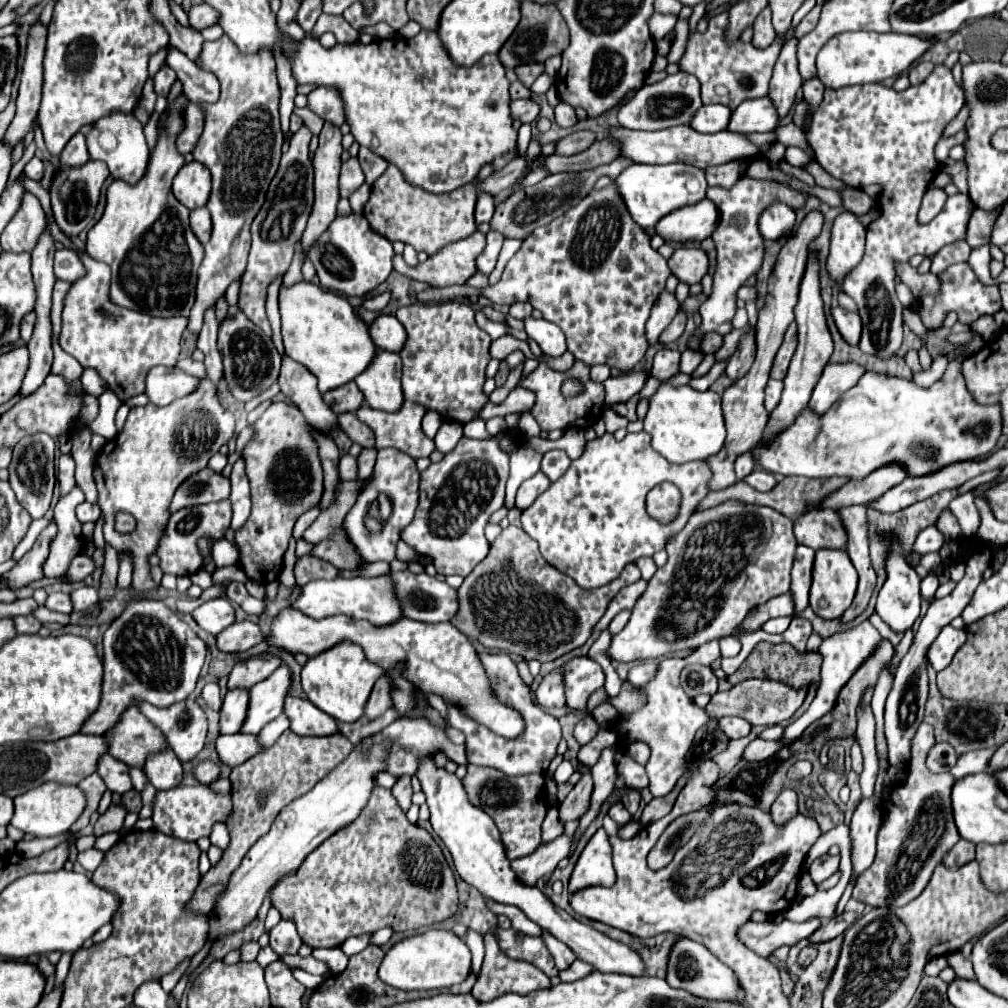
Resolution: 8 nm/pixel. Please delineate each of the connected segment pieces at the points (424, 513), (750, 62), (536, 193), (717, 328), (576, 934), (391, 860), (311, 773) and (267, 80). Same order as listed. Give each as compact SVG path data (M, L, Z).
M462 436L452 452L420 472L420 502L400 538L420 556L430 556L438 574L468 576L490 550L484 526L504 504L506 480L508 454L498 448L498 442Z
M720 12L710 18L706 32L690 32L678 66L682 72L694 74L700 80L704 104L724 104L734 110L744 100L766 96L772 68L780 54L780 42L776 40L770 48L760 50L742 40L726 40L726 28L728 12Z
M618 156L618 160L606 164L606 166L598 166L598 168L592 168L592 170L582 170L582 172L558 172L558 174L550 174L548 178L544 178L542 182L538 182L536 186L528 186L528 188L522 188L522 190L516 190L506 202L502 202L498 208L496 208L496 214L490 222L492 230L498 230L502 232L506 238L518 238L518 240L524 240L532 234L534 228L538 226L544 226L544 224L550 224L554 218L562 216L566 210L570 210L572 206L576 206L590 190L592 186L596 184L596 180L600 176L610 176L612 180L624 170L628 168L630 164L630 158L626 156Z
M742 176L738 180L738 184L734 184L734 188L730 188L730 192L722 192L722 188L708 188L706 196L718 206L718 212L720 212L718 226L712 234L712 240L718 250L718 268L714 274L714 292L700 306L702 324L694 330L688 343L688 348L695 351L701 351L700 342L702 342L704 334L708 334L708 332L728 334L732 330L732 318L736 312L736 290L744 284L744 280L748 276L754 276L762 264L762 256L764 256L762 242L764 240L758 232L758 212L762 212L762 208L766 208L766 204L770 204L774 200L786 200L786 204L790 204L790 208L800 208L800 206L804 206L804 202L808 198L806 194L800 194L778 182L752 180L746 176Z
M426 756L420 760L416 776L422 784L422 792L426 794L426 804L430 808L430 824L444 842L444 846L450 850L456 872L466 884L474 886L482 896L494 902L520 908L532 922L536 922L554 938L562 940L576 954L576 958L592 964L598 972L616 972L628 976L644 974L642 960L638 960L638 954L632 948L628 948L626 944L618 944L616 940L610 940L592 926L578 922L566 910L554 906L552 900L544 896L538 886L526 886L518 880L516 872L510 868L510 860L506 858L506 850L498 836L498 828L494 828L494 822L490 820L490 816L486 816L486 812L470 804L462 782L454 774L448 774L444 768L436 768L434 758Z
M374 788L362 816L306 856L292 876L282 878L272 888L270 900L282 918L290 918L298 926L302 942L310 948L334 948L350 936L370 934L380 928L392 928L394 932L416 930L442 922L458 910L454 874L444 860L440 846L424 828L408 822L392 792L386 788Z
M286 730L278 738L278 742L270 746L264 754L258 754L246 760L244 764L232 768L230 782L232 782L234 816L230 818L230 824L228 824L230 846L224 852L218 866L210 868L210 872L202 876L196 888L194 900L190 902L190 910L208 914L214 908L216 898L226 890L228 876L232 876L232 872L238 868L246 852L256 844L256 840L264 836L264 832L270 830L274 816L278 816L278 812L284 806L288 806L292 800L310 792L310 788L314 788L318 780L330 774L338 766L338 762L342 762L352 752L352 748L354 746L342 734L322 736L322 738L318 736L304 738L304 736L294 734L292 730Z
M224 34L216 42L204 42L202 60L198 66L216 74L222 86L216 104L204 104L206 124L198 146L192 156L212 172L212 194L206 208L212 214L212 238L204 246L206 256L198 270L196 302L190 312L188 330L198 336L202 328L202 314L210 304L226 292L232 280L240 278L246 270L250 250L250 224L264 204L266 190L274 178L282 156L282 132L278 116L278 80L274 56L268 48L254 54L244 54Z

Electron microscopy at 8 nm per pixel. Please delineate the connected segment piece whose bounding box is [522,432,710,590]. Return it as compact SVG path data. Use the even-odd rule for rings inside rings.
M646 432L628 434L622 442L616 442L612 434L604 434L602 438L594 438L588 442L586 452L574 460L568 472L552 482L552 486L542 492L530 508L522 512L522 528L540 544L540 554L550 562L556 570L568 574L576 580L578 586L590 590L608 584L618 578L626 564L636 562L640 556L652 556L658 550L664 550L666 540L684 528L686 520L698 506L698 502L708 494L706 480L710 480L710 470L706 462L690 462L690 464L670 464L650 446L650 436ZM662 482L672 482L678 486L682 500L676 518L662 526L646 512L646 494Z

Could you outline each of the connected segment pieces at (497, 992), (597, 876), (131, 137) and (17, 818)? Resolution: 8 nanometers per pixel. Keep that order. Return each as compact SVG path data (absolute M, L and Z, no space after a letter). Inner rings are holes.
M490 930L490 932L484 934L484 944L486 944L486 958L484 958L484 964L482 964L482 972L480 972L480 976L478 976L478 980L476 980L474 988L472 988L472 996L478 1002L490 1002L490 1000L494 1000L494 998L498 998L502 994L508 994L508 992L528 994L528 992L552 986L550 978L546 974L542 974L542 970L536 968L534 964L506 958L502 954L502 950L498 948L496 940L494 940L494 930Z
M600 828L580 854L568 890L578 892L588 886L612 886L614 882L616 882L616 872L612 866L608 834L604 832L604 828Z
M114 110L102 120L94 122L94 128L86 134L86 146L92 160L102 160L108 166L112 178L120 178L128 184L134 184L142 178L144 168L148 166L150 160L150 148L144 138L142 124L134 118L134 114L126 114L126 112Z
M46 782L14 798L14 806L16 806L16 812L10 824L20 828L22 832L44 838L44 836L56 836L56 834L66 832L80 818L80 814L86 808L86 794L78 786Z

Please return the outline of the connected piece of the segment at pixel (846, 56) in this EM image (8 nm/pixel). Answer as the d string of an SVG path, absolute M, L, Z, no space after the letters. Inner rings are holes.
M842 32L828 40L828 44L822 46L816 58L818 78L822 80L824 88L844 88L844 86L856 86L856 84L870 84L870 82L882 82L886 78L896 78L902 72L906 72L914 60L918 60L936 38L922 40L908 34L876 34L876 32Z

